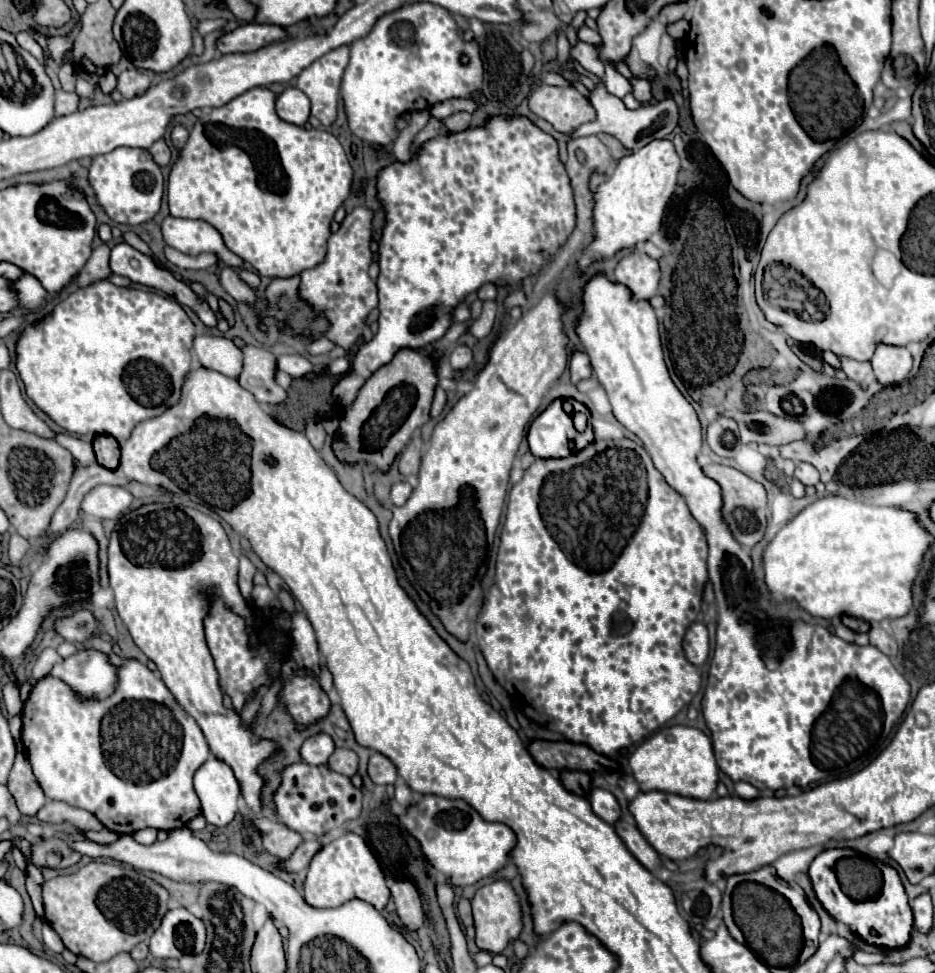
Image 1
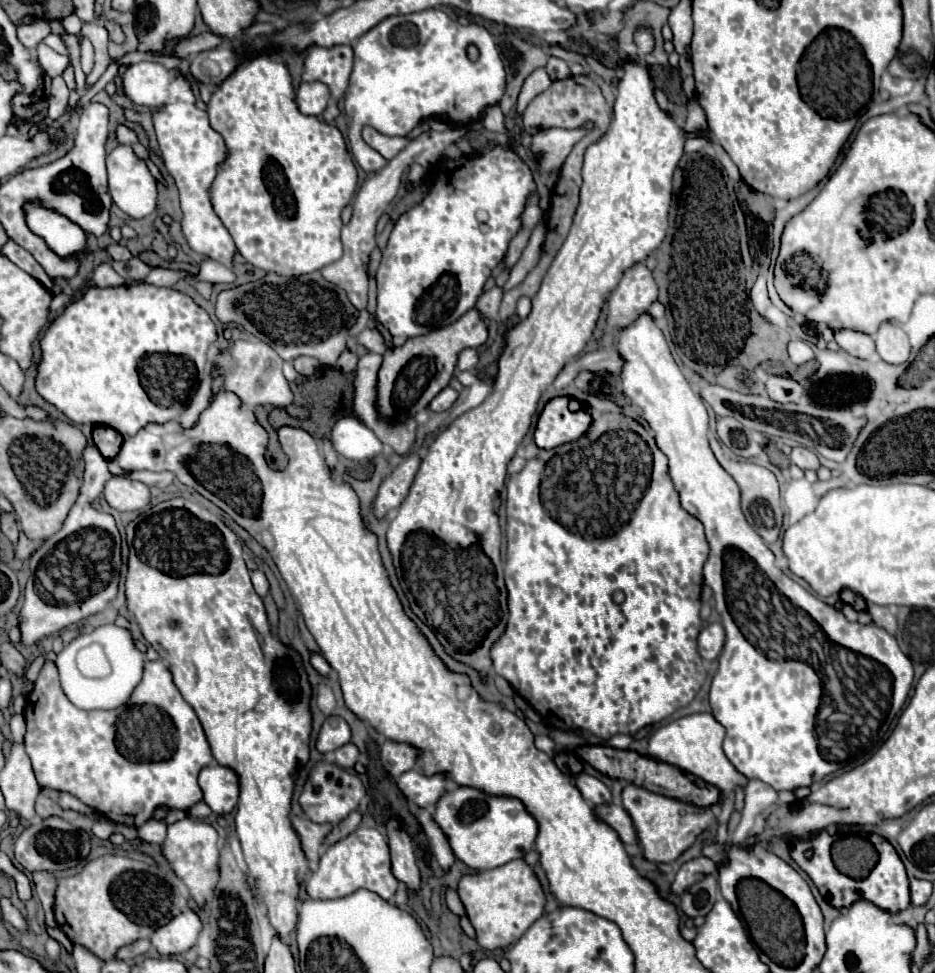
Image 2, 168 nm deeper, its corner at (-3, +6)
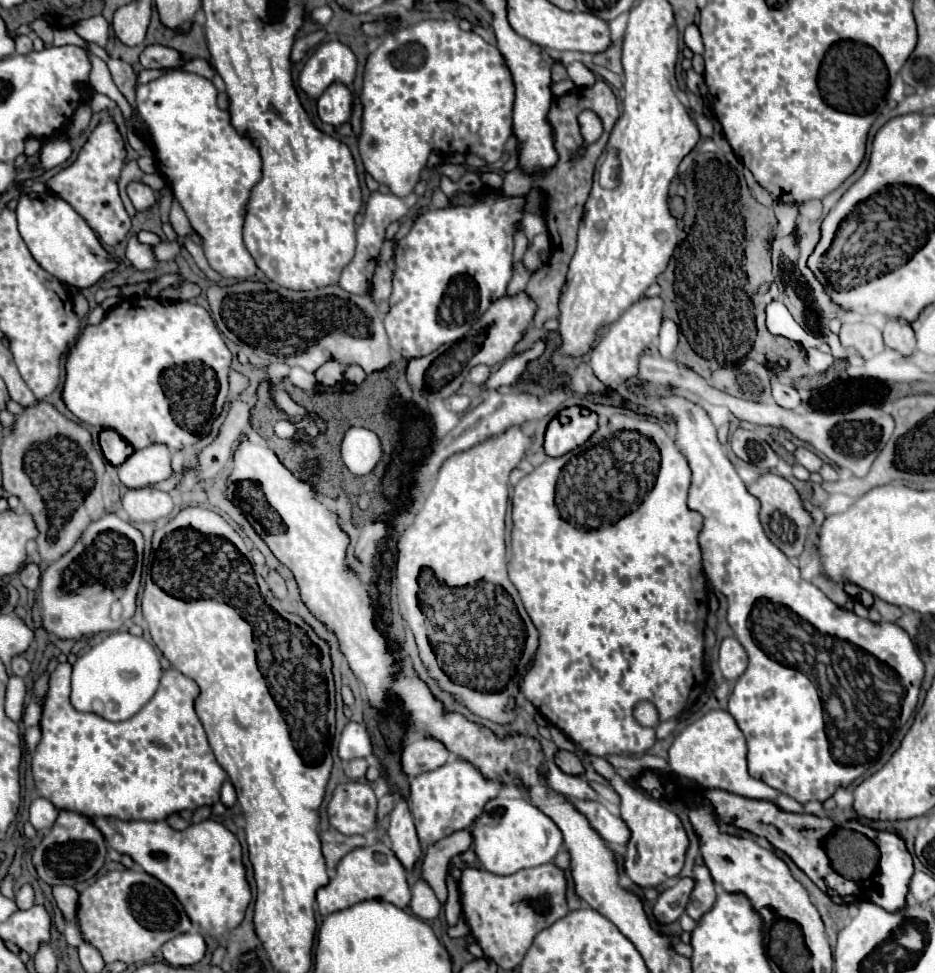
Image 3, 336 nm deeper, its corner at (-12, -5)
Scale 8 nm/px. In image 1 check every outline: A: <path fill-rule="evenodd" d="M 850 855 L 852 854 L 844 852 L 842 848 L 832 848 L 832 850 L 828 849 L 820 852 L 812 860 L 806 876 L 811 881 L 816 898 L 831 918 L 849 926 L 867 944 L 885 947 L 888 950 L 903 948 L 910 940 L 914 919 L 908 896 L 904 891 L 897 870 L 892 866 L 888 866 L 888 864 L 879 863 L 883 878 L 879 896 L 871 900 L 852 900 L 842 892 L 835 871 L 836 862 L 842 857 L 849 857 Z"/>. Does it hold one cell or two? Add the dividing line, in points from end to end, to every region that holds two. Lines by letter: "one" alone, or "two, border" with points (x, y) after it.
A: one

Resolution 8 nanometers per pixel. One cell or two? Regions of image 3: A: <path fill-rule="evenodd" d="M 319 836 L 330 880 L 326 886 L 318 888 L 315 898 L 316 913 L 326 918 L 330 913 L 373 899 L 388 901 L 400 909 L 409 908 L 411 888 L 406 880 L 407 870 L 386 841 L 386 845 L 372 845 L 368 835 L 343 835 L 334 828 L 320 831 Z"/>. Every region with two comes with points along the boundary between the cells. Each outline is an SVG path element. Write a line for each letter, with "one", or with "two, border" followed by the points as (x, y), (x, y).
A: two, border (369, 842), (350, 850), (337, 863), (334, 874), (330, 879)

